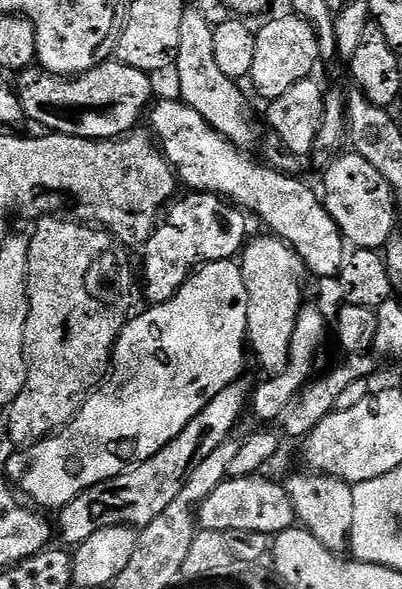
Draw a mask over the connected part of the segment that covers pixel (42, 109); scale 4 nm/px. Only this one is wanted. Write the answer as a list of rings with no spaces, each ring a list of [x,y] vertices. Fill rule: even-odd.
[[[111,58],[73,78],[44,74],[38,66],[28,68],[17,73],[16,91],[26,120],[35,120],[42,127],[39,129],[47,133],[59,132],[89,140],[120,140],[131,135],[141,120],[143,123],[155,99],[150,80],[153,80],[151,73]]]

